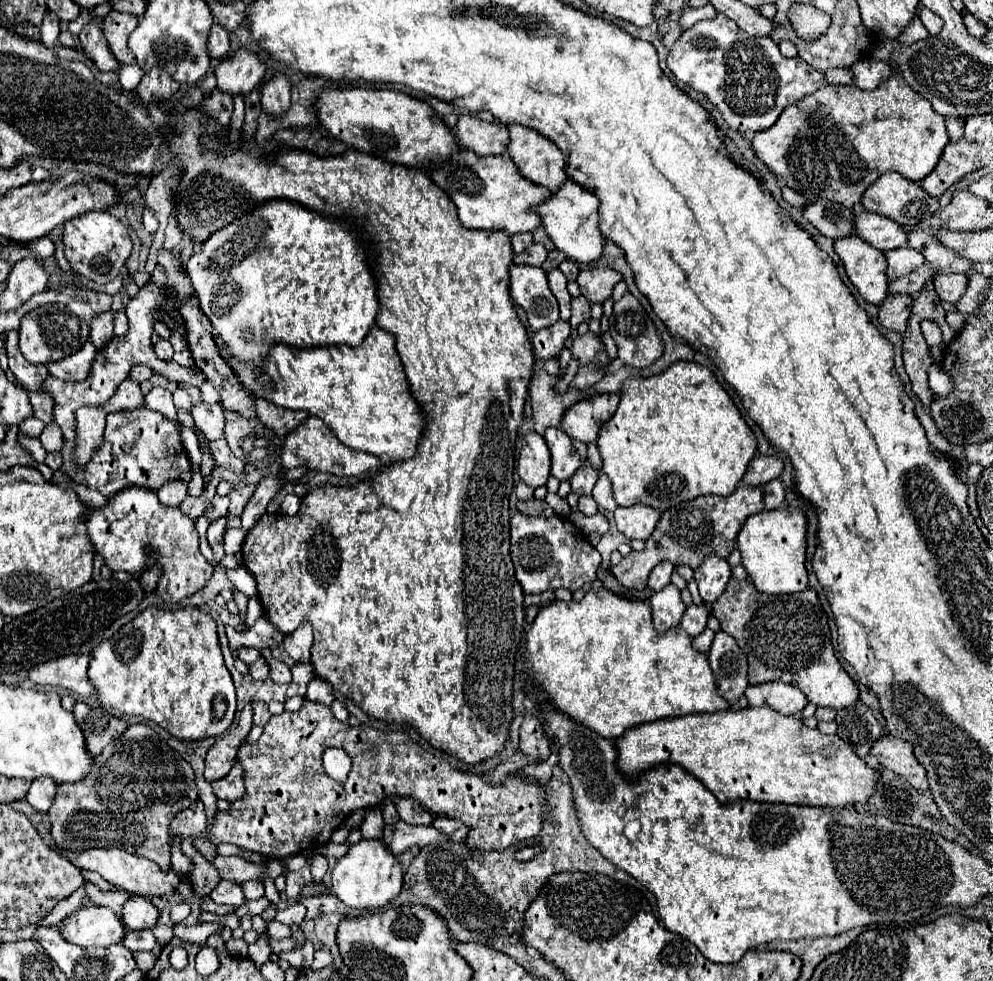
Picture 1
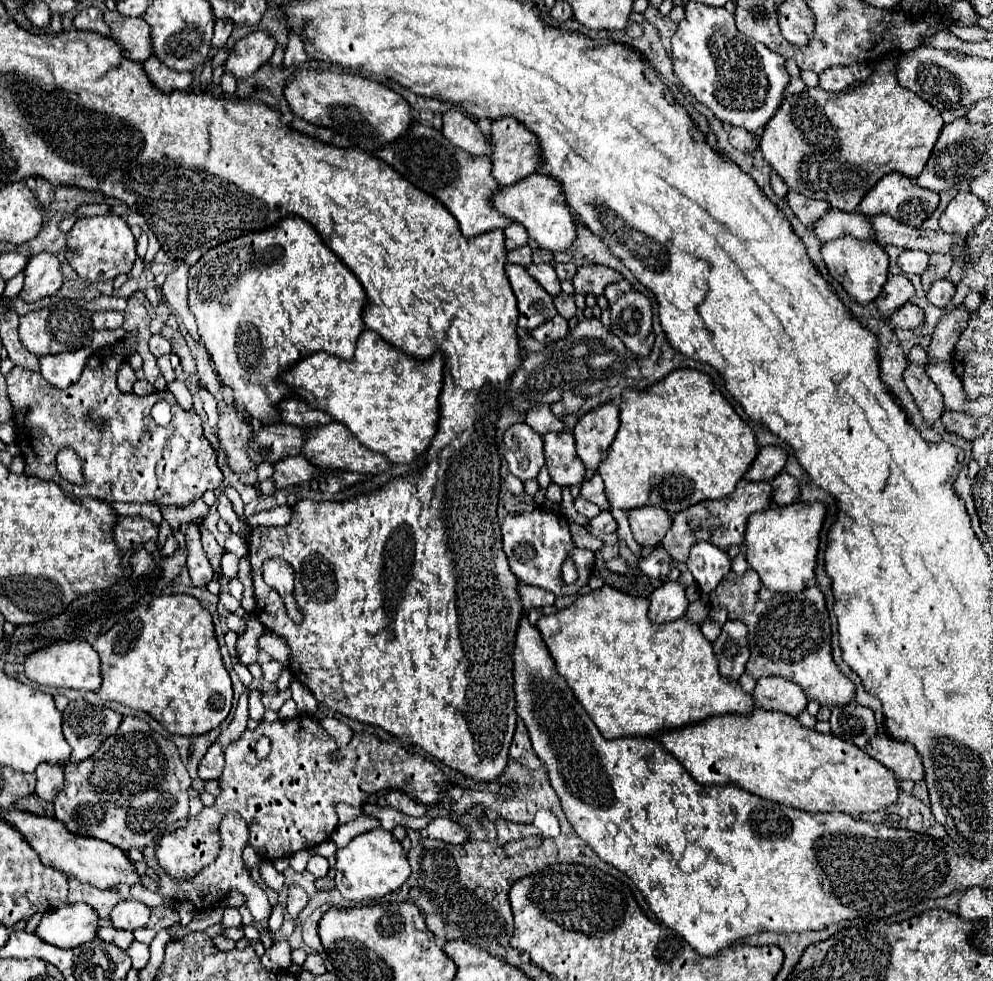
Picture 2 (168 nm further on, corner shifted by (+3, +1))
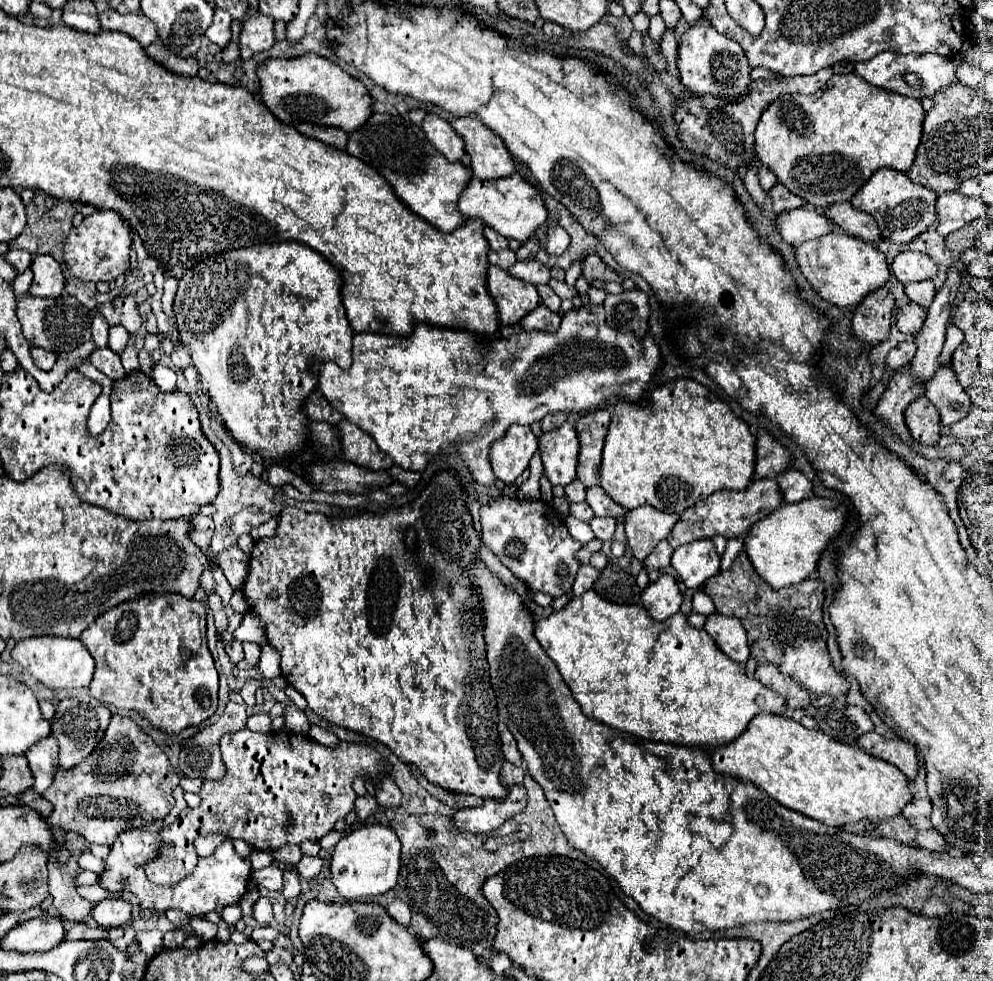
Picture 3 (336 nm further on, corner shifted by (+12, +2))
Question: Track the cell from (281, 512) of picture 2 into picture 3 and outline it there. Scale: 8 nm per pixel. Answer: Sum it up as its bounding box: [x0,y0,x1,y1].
[251,517,277,539]

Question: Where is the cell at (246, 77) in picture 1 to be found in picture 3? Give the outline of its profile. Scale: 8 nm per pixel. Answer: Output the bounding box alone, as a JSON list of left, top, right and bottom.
[239,13,275,59]

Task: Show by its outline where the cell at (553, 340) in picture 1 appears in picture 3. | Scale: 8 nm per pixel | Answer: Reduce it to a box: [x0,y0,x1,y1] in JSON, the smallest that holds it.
[521,305,561,331]

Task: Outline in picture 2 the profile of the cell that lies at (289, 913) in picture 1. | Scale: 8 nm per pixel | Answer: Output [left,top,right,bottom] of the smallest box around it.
[286,886,308,916]

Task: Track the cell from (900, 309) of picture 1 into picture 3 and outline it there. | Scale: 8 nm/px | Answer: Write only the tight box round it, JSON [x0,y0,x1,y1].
[895,303,927,335]

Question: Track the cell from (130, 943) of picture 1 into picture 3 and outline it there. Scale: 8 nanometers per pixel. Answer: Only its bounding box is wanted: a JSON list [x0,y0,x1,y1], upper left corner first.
[65,923,107,939]

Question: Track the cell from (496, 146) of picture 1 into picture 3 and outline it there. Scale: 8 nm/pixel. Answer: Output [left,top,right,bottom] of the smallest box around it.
[423,113,465,161]

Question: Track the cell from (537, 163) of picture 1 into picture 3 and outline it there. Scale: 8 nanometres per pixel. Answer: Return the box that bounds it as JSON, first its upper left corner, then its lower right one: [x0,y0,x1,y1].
[453,115,517,179]

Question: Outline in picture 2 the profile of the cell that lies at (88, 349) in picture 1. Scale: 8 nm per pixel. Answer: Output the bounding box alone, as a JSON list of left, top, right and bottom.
[39,350,90,388]

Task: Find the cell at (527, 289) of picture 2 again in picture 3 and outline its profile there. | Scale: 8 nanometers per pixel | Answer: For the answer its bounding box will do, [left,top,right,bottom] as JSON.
[489,265,541,325]

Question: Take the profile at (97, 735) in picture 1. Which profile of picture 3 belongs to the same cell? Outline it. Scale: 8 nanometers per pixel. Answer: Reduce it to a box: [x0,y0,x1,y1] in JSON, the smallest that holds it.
[51,697,111,769]

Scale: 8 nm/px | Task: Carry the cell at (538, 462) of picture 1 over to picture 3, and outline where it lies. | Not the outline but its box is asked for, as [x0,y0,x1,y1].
[489,425,537,485]

